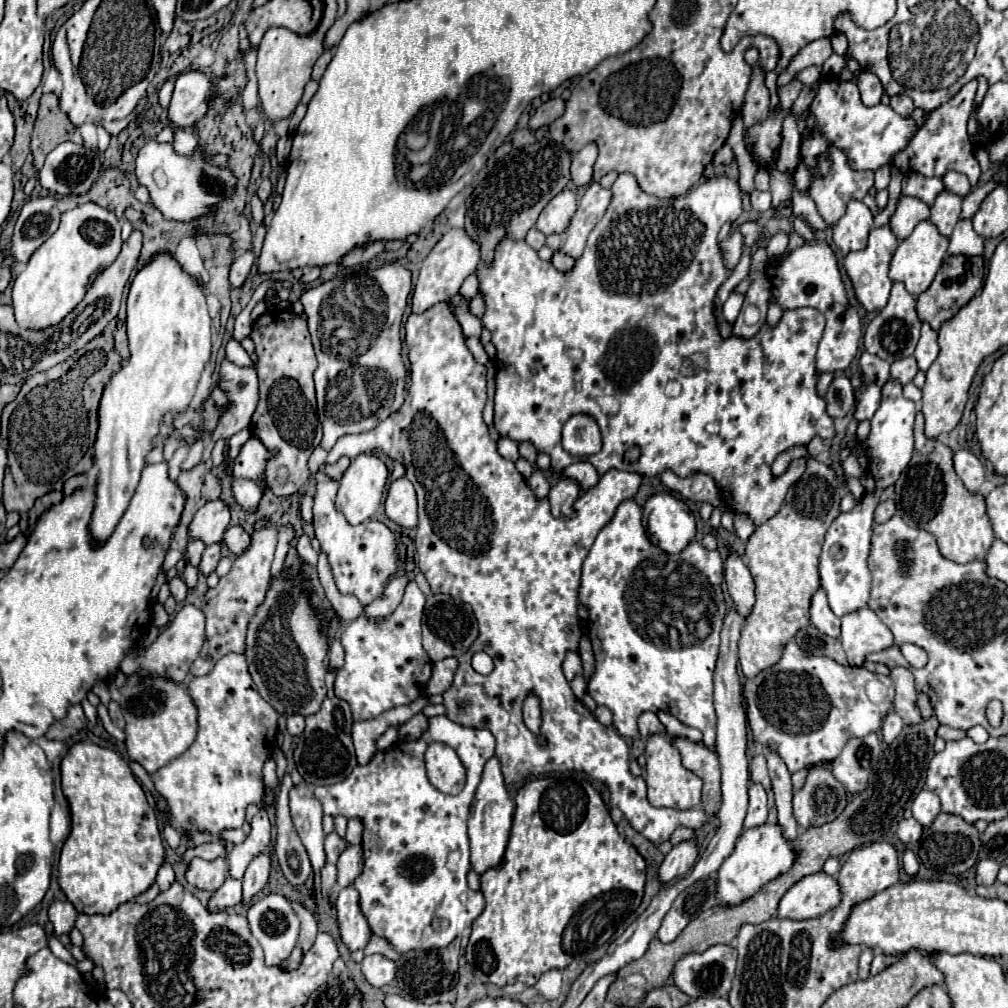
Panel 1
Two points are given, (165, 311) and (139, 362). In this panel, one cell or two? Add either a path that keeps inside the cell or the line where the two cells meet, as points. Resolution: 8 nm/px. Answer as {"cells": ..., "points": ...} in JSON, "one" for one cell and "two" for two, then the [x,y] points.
{"cells":"one","points":[[151,337]]}

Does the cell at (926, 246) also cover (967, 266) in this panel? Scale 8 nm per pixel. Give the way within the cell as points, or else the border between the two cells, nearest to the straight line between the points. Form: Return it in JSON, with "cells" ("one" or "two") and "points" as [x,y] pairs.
{"cells":"two","points":[[917,298],[930,287],[938,269],[940,269],[944,262],[945,256],[947,256]]}

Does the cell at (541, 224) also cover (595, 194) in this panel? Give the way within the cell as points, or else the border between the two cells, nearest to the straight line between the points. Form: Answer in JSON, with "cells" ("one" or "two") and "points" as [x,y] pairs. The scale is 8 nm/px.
{"cells":"two","points":[[563,235],[565,234],[566,229],[568,228],[568,225],[570,224],[570,221],[572,220],[574,213],[576,212],[577,200],[579,195]]}

